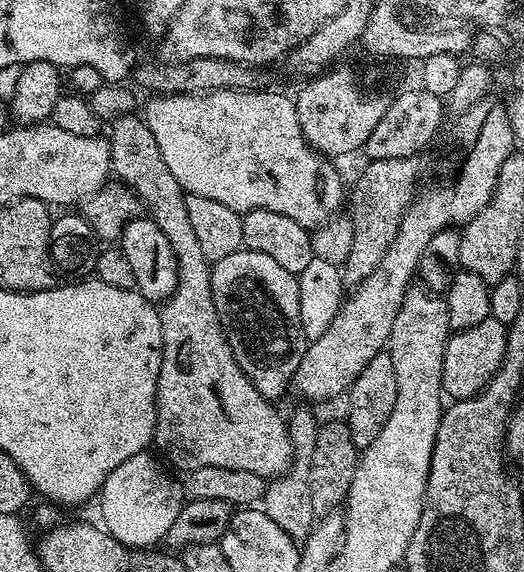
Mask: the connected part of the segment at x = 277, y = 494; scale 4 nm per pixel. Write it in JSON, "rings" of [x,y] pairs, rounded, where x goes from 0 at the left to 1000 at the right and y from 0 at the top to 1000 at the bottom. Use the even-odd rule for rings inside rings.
{"rings":[[[565,717],[546,731],[550,760],[557,771],[559,806],[548,829],[536,829],[532,836],[521,836],[504,851],[500,890],[515,909],[557,941],[578,944],[595,932],[595,921],[605,911],[607,900],[599,895],[599,881],[592,874],[592,846],[588,844],[588,820],[599,797],[599,776],[611,753],[613,740],[588,717]]]}

